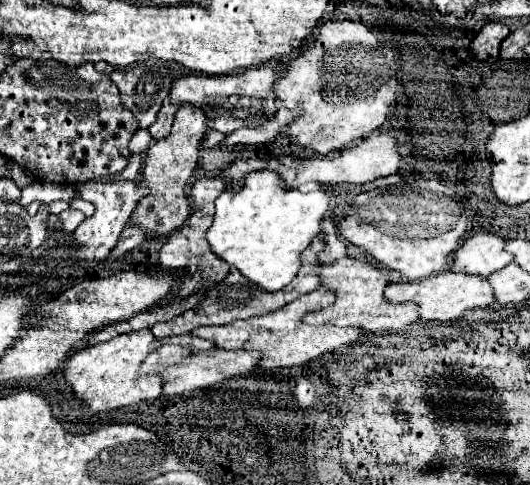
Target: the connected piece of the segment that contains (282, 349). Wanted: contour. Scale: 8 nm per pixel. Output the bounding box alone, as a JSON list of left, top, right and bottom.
[193,287,361,369]

